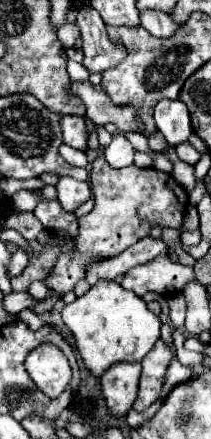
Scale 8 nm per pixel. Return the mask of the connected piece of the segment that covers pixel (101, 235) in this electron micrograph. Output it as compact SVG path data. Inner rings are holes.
M97 157L91 163L89 177L95 207L91 213L79 217L79 239L75 239L77 253L61 255L51 275L45 279L45 285L59 295L71 291L75 283L83 279L83 271L91 257L117 255L119 251L147 237L155 227L183 229L189 195L183 191L183 187L179 187L179 183L175 183L171 175L163 175L163 171L157 169L141 169L135 165L115 169L105 161L105 157Z

